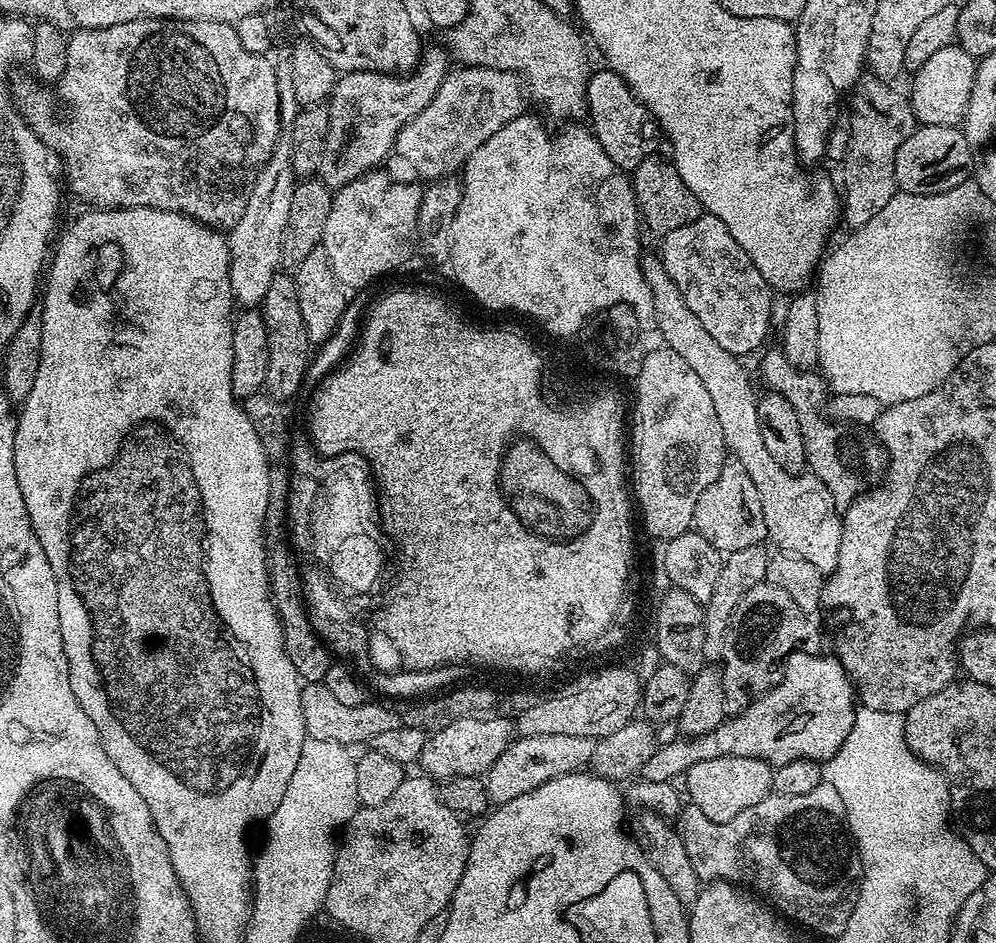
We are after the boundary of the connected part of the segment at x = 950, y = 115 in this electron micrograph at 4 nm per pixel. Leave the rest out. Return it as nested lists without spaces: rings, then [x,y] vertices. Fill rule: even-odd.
[[[958,43],[937,50],[928,61],[915,69],[910,87],[912,109],[920,124],[934,126],[960,126],[970,106],[970,94],[974,90],[978,60],[960,48]]]

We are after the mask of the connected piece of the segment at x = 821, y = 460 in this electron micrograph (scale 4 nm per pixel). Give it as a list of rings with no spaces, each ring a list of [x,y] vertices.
[[[780,350],[768,352],[764,356],[764,361],[760,364],[760,376],[764,379],[764,388],[770,392],[776,392],[794,406],[794,410],[801,415],[800,425],[804,431],[804,458],[811,475],[817,476],[818,479],[830,490],[834,498],[837,509],[843,510],[852,503],[860,493],[867,492],[873,486],[879,485],[883,481],[886,469],[886,457],[883,447],[875,435],[866,433],[864,430],[853,430],[840,422],[833,422],[828,419],[827,415],[821,414],[825,407],[826,401],[830,396],[830,389],[821,373],[816,370],[801,370],[795,368],[787,361],[784,353]]]

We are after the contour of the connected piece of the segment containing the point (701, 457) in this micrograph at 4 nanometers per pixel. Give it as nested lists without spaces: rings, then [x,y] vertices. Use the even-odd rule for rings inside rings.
[[[659,346],[660,348],[656,348],[653,352],[648,352],[645,356],[642,356],[640,360],[640,369],[638,370],[637,374],[637,382],[636,382],[636,391],[634,393],[634,424],[630,428],[630,484],[631,487],[634,489],[634,500],[640,503],[640,512],[638,508],[638,516],[644,519],[644,528],[646,531],[652,535],[651,539],[653,541],[670,541],[674,538],[678,538],[678,534],[682,534],[683,532],[689,531],[692,528],[692,519],[694,518],[694,506],[698,506],[698,498],[702,498],[702,490],[706,490],[706,486],[710,486],[710,482],[714,482],[718,478],[718,474],[722,470],[722,466],[724,465],[726,459],[726,449],[724,447],[724,439],[722,438],[722,425],[718,423],[718,414],[714,410],[714,402],[710,399],[710,394],[706,391],[706,385],[702,382],[702,378],[698,378],[698,374],[694,374],[694,369],[687,364],[686,361],[682,359],[678,354],[674,354],[674,350],[670,350],[666,346]]]

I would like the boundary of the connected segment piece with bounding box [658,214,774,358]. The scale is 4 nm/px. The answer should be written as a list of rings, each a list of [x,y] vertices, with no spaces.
[[[702,214],[690,226],[670,230],[662,238],[664,244],[658,255],[664,261],[670,278],[682,290],[686,306],[694,310],[698,322],[706,326],[710,338],[730,350],[730,354],[744,358],[768,336],[772,324],[773,289],[768,287],[766,278],[758,274],[758,266],[750,262],[746,250],[730,238],[726,226],[713,216]]]

